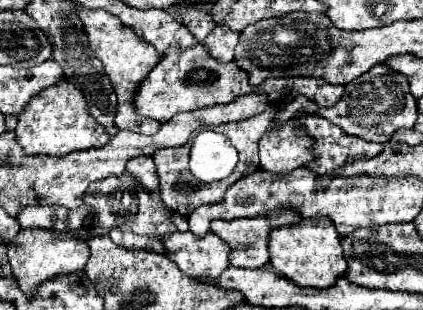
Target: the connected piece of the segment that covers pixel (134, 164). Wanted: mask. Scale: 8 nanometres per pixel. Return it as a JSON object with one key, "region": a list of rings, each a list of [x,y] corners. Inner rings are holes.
{"region":[[[136,156],[128,162],[126,170],[148,190],[148,196],[152,200],[160,200],[160,182],[156,174],[156,166],[152,162],[152,156]]]}

